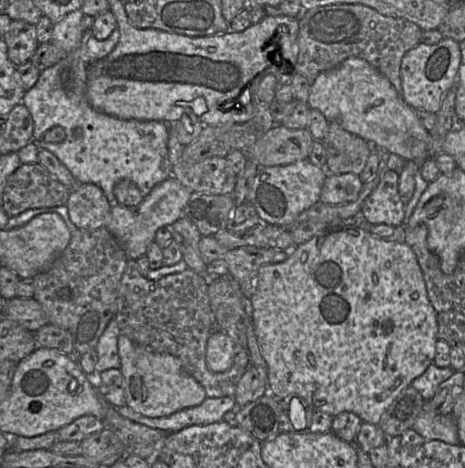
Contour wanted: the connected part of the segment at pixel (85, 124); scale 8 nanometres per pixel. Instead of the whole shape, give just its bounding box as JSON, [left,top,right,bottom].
[22,27,173,205]

